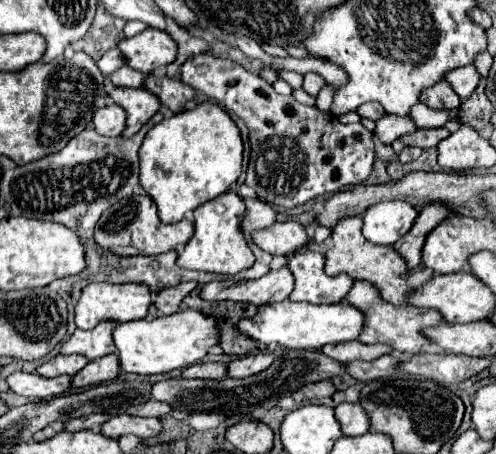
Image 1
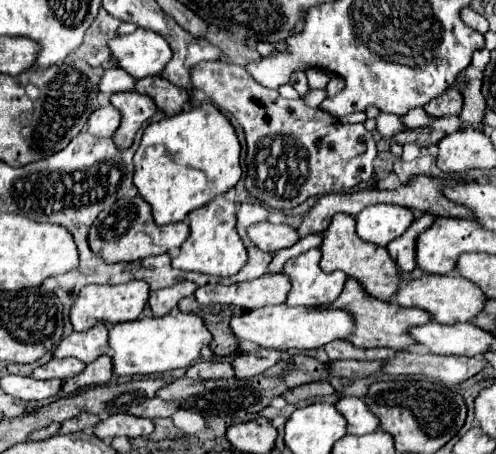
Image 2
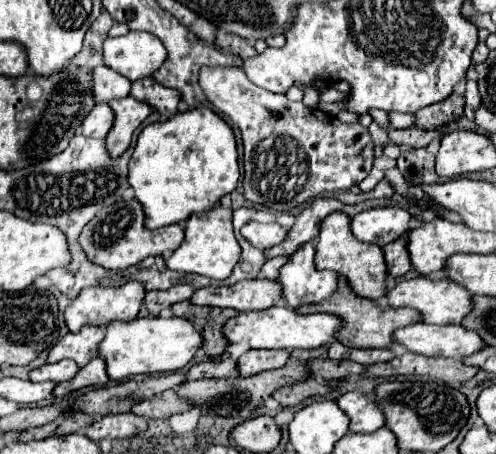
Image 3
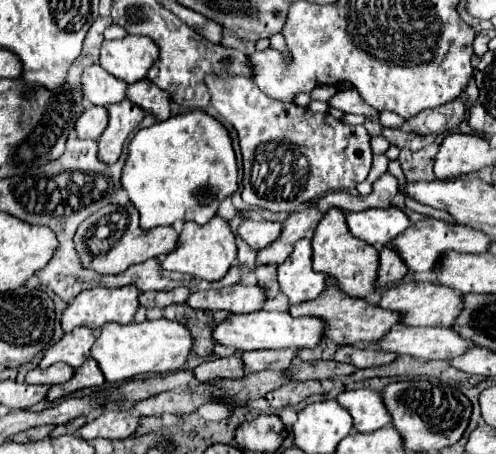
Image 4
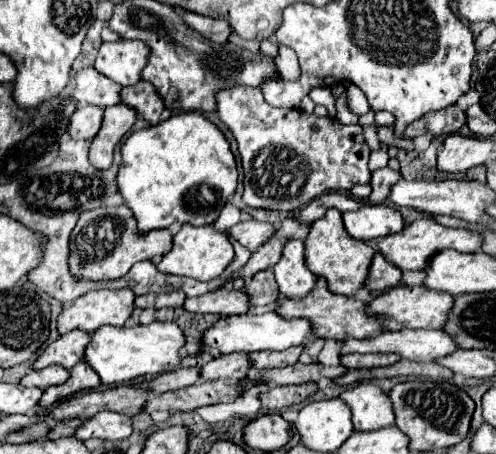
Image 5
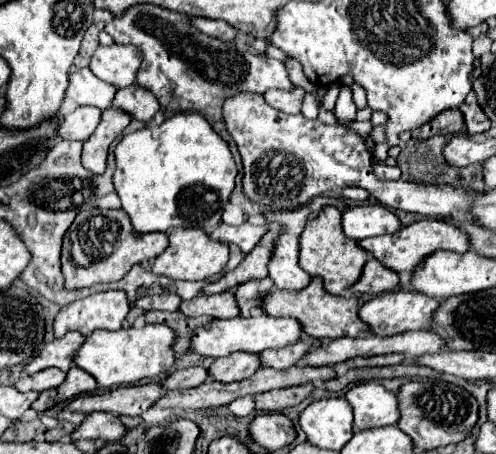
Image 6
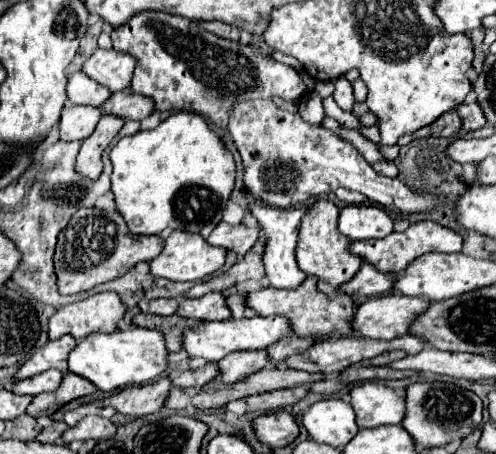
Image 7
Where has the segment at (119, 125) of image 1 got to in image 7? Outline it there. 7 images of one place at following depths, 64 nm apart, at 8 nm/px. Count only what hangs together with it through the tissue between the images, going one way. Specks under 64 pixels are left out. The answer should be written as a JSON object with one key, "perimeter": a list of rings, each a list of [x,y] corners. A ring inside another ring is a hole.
{"perimeter":[[[88,106],[64,108],[60,120],[60,140],[70,142],[88,138],[94,132],[100,116],[102,112],[98,108],[88,108]]]}

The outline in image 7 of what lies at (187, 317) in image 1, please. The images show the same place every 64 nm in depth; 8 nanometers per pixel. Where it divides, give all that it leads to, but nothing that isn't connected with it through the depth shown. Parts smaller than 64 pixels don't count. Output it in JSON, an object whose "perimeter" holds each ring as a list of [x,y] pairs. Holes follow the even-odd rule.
{"perimeter":[[[130,328],[126,332],[110,332],[110,334],[90,334],[80,340],[68,356],[68,372],[76,376],[84,376],[102,392],[112,392],[130,384],[144,384],[132,380],[154,380],[166,370],[166,346],[164,336],[158,330],[148,328]]]}

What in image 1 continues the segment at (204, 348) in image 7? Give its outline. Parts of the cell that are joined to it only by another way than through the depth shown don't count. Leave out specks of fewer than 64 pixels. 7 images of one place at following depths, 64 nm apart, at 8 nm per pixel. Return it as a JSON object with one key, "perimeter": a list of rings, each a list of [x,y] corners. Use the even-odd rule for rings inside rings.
{"perimeter":[[[290,300],[260,306],[252,318],[242,318],[236,324],[244,336],[264,346],[280,344],[294,350],[320,350],[326,344],[356,340],[356,336],[362,332],[362,326],[364,314],[350,304],[296,304]]]}

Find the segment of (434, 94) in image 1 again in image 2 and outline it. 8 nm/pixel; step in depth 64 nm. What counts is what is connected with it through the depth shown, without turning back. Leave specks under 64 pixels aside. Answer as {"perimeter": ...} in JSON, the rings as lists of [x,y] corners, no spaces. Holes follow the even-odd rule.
{"perimeter":[[[452,86],[442,96],[428,102],[428,106],[424,106],[424,110],[434,120],[450,116],[450,114],[460,114],[460,110],[462,110],[462,94]]]}

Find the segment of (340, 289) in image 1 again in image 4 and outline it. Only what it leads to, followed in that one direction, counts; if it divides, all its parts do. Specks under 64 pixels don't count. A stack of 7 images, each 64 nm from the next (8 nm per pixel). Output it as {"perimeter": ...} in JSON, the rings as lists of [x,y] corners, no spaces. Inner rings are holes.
{"perimeter":[[[298,240],[288,260],[278,266],[280,290],[288,296],[290,304],[306,302],[320,296],[326,278],[326,274],[312,270],[310,240]]]}

